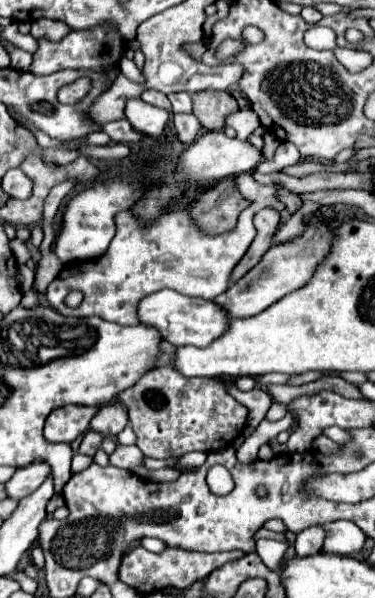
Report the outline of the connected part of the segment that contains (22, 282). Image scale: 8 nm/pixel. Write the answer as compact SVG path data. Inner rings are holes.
M19 264L17 279L19 286L25 292L33 286L33 282L35 279L35 271L30 269L25 264L24 265Z

